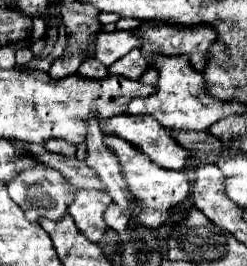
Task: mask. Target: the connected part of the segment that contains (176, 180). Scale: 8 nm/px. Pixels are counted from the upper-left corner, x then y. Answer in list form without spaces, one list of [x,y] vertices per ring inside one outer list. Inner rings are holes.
[[[105,136],[105,144],[107,148],[117,156],[119,166],[123,170],[123,178],[127,182],[127,188],[133,196],[133,204],[131,210],[135,208],[137,212],[137,220],[143,226],[161,226],[171,208],[179,202],[183,202],[189,196],[189,186],[191,186],[191,176],[189,172],[175,172],[175,170],[167,170],[167,168],[159,168],[157,164],[153,164],[143,152],[139,152],[135,146],[131,146],[127,140],[117,138],[117,136]]]

